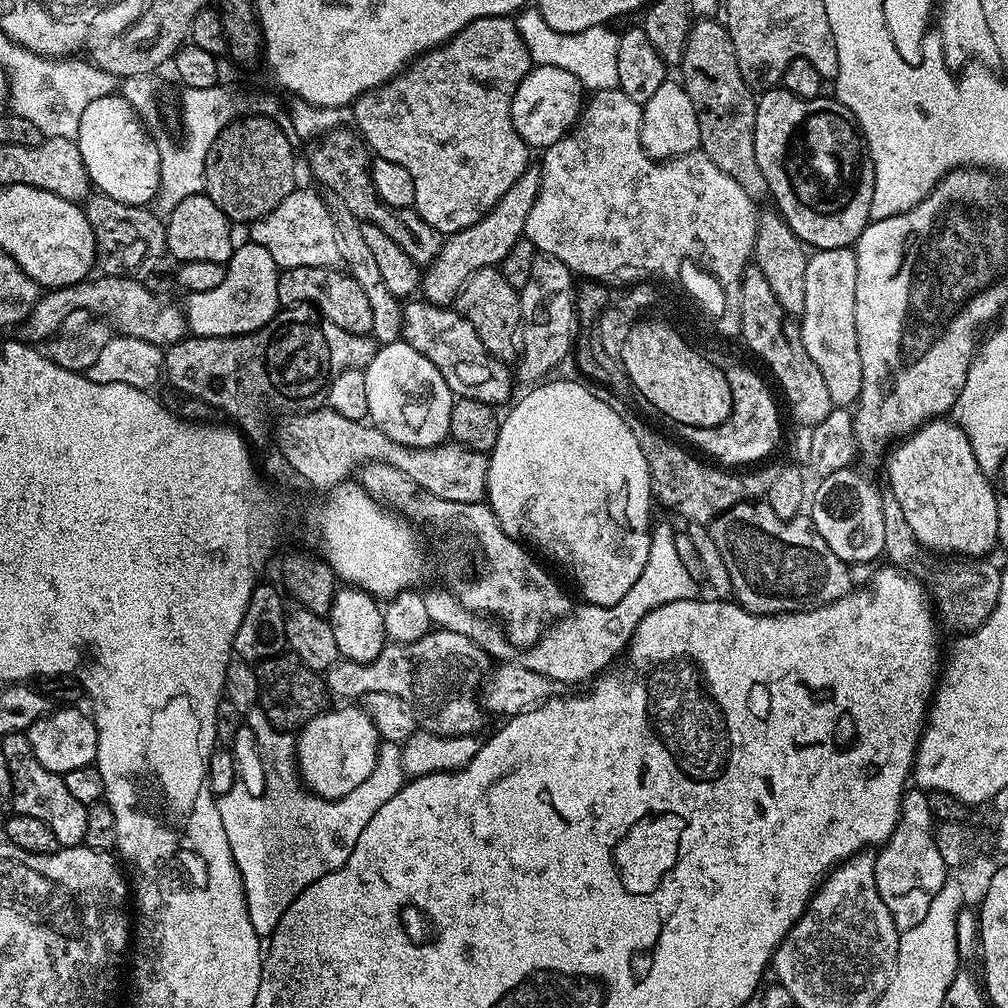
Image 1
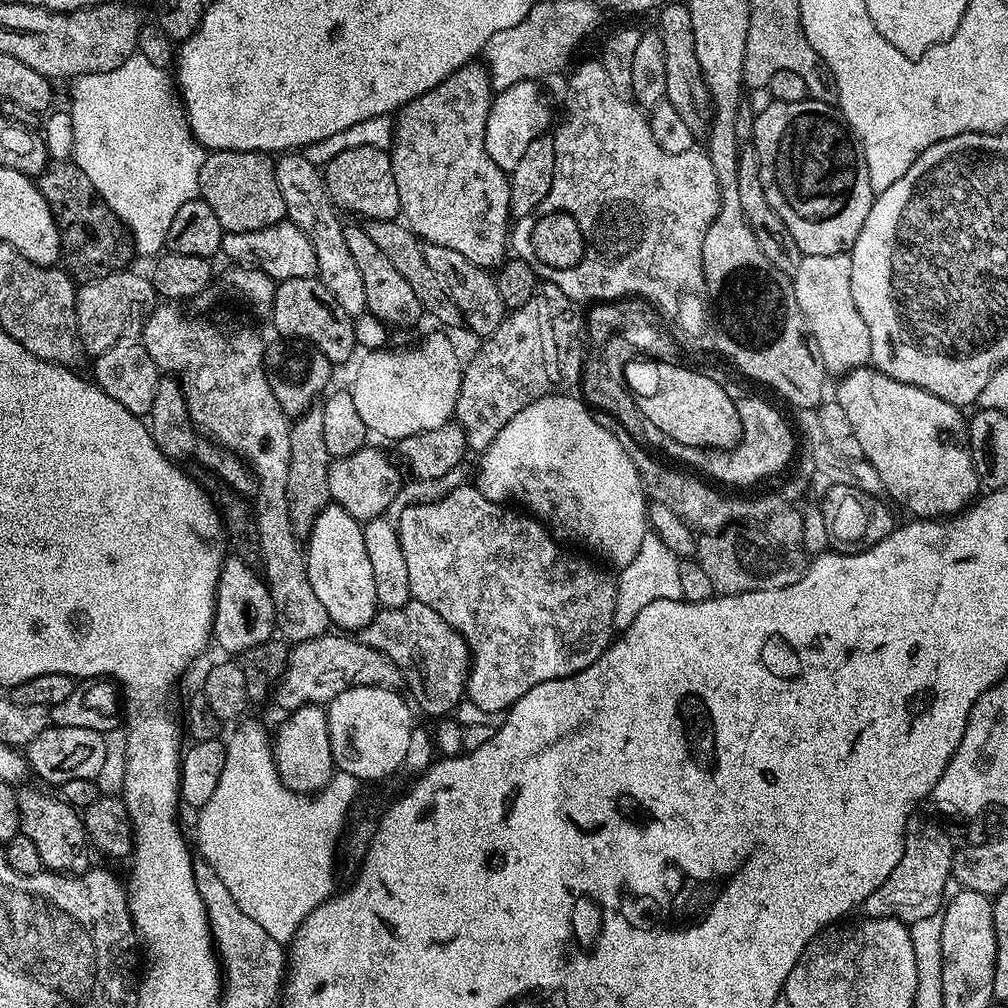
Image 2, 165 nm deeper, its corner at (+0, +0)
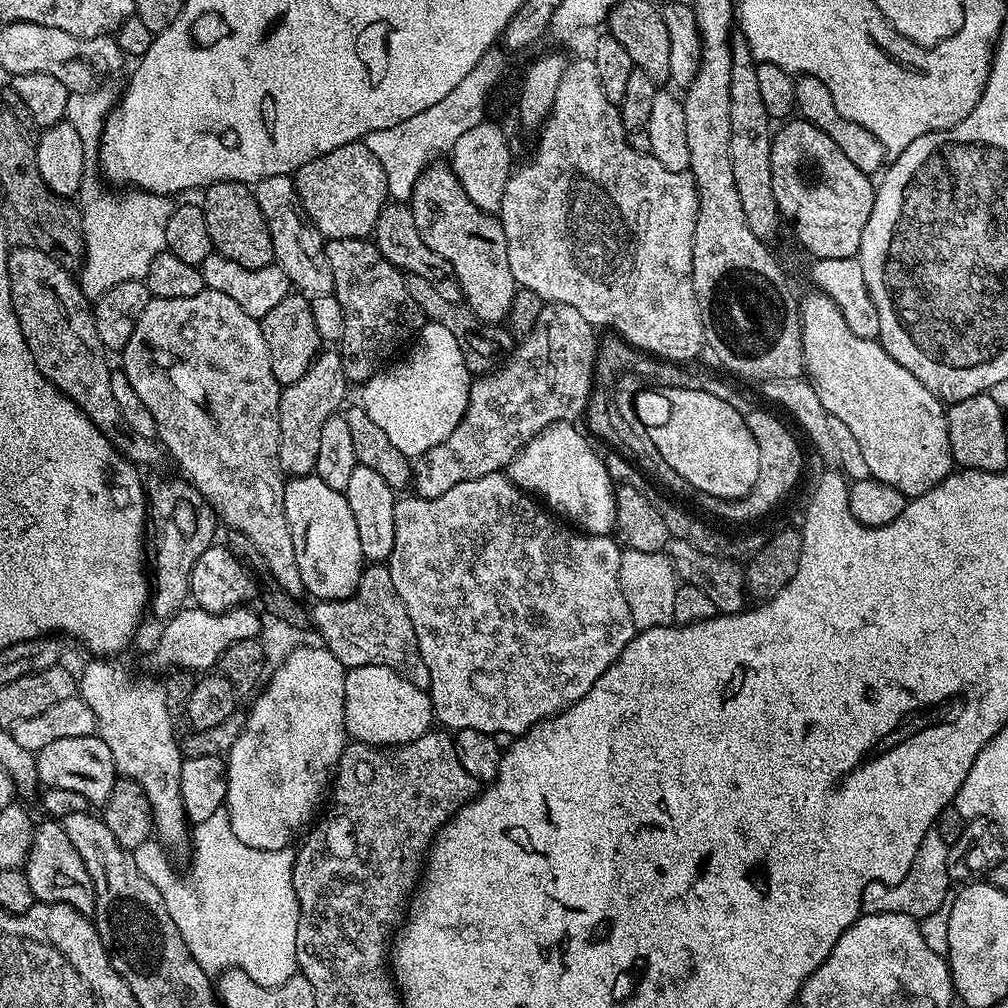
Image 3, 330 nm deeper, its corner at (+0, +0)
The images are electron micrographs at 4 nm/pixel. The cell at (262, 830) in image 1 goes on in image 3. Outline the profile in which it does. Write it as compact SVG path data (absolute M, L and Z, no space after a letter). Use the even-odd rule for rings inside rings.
M224 810L210 814L206 822L191 829L191 848L192 869L185 880L172 869L167 856L169 853L163 847L156 846L152 856L144 856L144 848L131 849L131 854L134 862L138 862L138 870L142 870L142 874L146 874L146 878L150 878L154 886L158 886L162 902L166 902L166 910L170 910L170 918L174 918L174 926L178 926L178 934L182 934L198 966L202 966L202 970L209 974L219 974L226 968L241 968L243 972L258 974L264 988L276 988L287 982L291 976L297 975L296 939L300 903L292 885L293 849L287 847L263 852L246 846L234 834L227 811Z

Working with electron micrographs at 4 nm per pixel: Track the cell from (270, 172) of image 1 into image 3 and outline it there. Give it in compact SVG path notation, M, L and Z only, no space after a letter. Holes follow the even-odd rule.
M220 180L203 189L202 196L206 230L210 230L210 242L215 251L238 262L243 268L261 268L273 263L268 220L262 210L258 210L258 202L249 185Z

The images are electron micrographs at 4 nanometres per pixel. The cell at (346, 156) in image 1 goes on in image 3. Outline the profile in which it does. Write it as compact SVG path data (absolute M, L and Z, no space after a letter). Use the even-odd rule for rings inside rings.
M405 275L404 281L408 287L408 299L414 301L418 306L421 317L429 324L437 324L444 327L445 330L450 330L450 334L454 334L454 338L458 338L458 346L462 346L462 358L466 362L469 373L472 374L487 374L497 367L498 360L496 355L500 358L507 357L514 347L514 337L511 332L507 330L500 330L501 332L495 336L491 327L481 324L476 315L473 314L472 309L467 304L461 302L455 304L450 302L450 298L442 298L442 294L436 289L435 283L427 275L410 276Z

